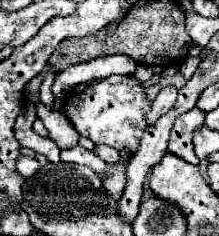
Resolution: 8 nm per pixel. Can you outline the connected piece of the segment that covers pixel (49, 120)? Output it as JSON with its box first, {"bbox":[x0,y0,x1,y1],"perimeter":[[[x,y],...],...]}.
{"bbox":[37,104,77,150],"perimeter":[[[37,104],[37,114],[49,130],[49,138],[55,140],[61,150],[77,146],[77,132],[63,112],[51,112],[45,104]]]}

